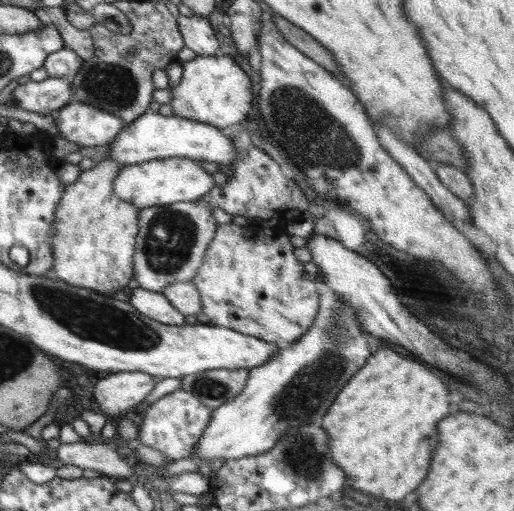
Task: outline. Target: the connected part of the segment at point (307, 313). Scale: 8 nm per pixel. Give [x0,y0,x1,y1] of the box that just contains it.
[191,222,318,345]

